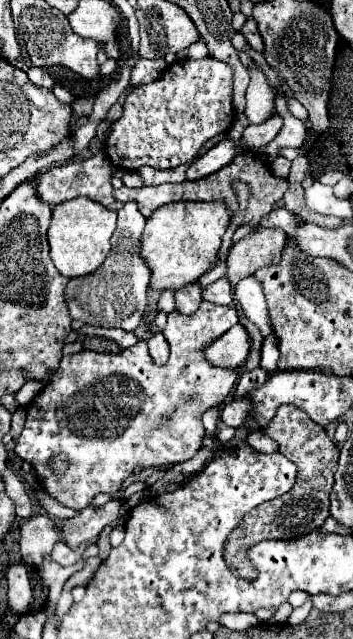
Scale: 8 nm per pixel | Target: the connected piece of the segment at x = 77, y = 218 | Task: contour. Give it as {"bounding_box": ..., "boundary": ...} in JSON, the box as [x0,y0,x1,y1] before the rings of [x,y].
{"bounding_box":[49,199,117,277],"boundary":[[[73,199],[57,205],[53,209],[53,219],[49,225],[49,245],[51,245],[51,259],[57,271],[67,277],[83,277],[93,273],[109,253],[111,235],[117,225],[117,213],[109,211],[107,207],[91,201],[91,199]]]}

